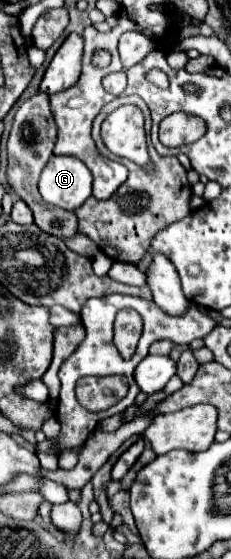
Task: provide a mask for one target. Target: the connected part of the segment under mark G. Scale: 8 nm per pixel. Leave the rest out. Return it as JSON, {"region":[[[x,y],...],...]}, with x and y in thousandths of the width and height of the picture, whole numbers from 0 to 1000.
{"region":[[[225,277],[173,313],[173,349],[216,367],[329,377],[398,349],[398,309],[329,281]]]}

